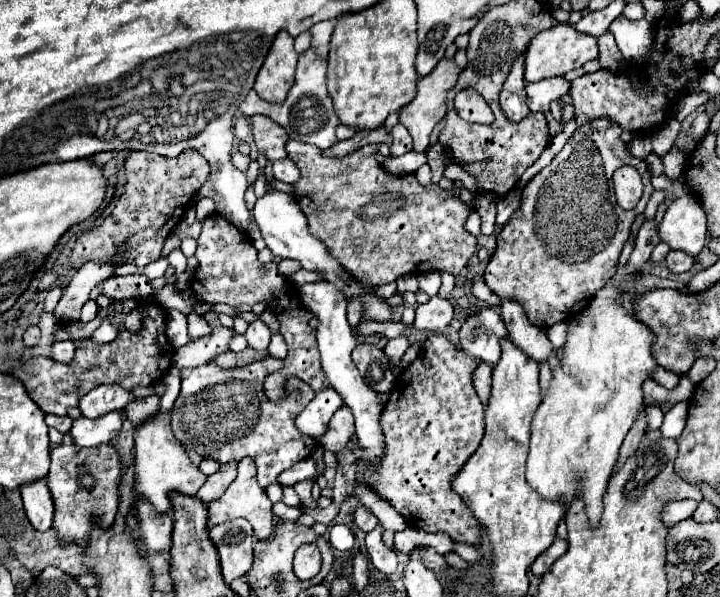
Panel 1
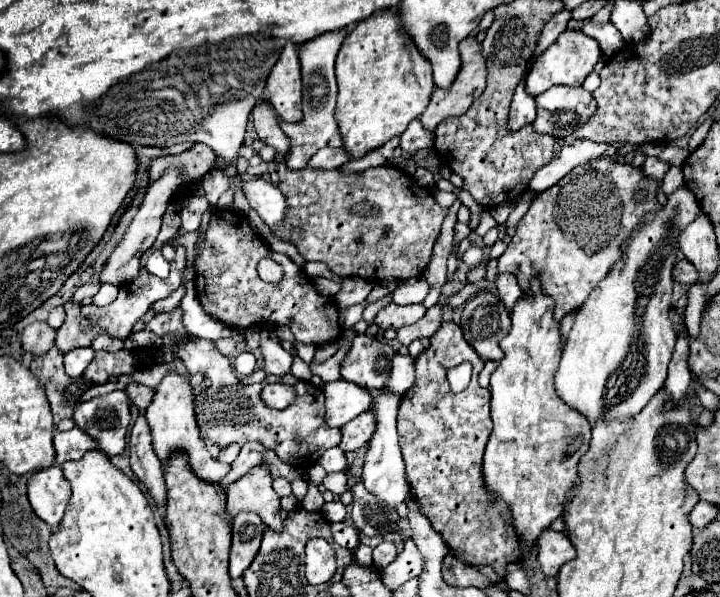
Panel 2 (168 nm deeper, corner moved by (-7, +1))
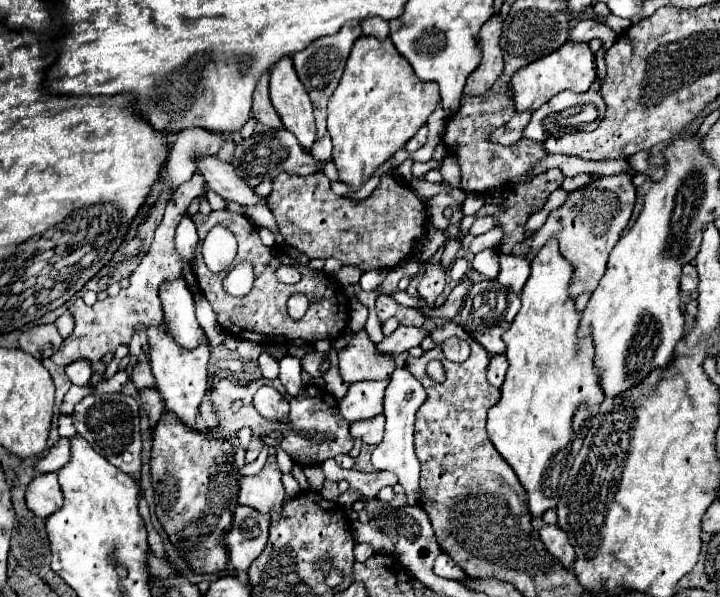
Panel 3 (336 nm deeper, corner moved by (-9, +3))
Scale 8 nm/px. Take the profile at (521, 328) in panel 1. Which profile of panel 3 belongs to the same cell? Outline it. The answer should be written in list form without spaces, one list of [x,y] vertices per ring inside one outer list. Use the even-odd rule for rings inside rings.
[[[499,256],[501,270],[497,282],[513,292],[521,292],[529,278],[529,260],[517,256]]]

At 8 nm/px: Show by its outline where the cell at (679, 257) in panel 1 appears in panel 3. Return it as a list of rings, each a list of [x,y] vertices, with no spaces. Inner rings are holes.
[[[685,264],[683,266],[683,274],[681,274],[681,290],[691,294],[693,290],[697,290],[697,284],[699,284],[699,274],[697,274],[697,268],[693,264]]]

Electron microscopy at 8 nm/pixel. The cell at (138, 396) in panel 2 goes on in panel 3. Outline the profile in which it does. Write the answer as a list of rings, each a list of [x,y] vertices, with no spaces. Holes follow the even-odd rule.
[[[141,358],[133,372],[131,372],[131,382],[137,386],[137,388],[151,388],[155,384],[155,378],[153,378],[153,372],[151,372],[151,366],[149,366],[149,358]]]

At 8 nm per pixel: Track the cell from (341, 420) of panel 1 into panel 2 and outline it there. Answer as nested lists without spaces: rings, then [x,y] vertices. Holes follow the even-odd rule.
[[[371,410],[355,416],[353,420],[349,420],[345,426],[341,426],[341,444],[339,448],[343,452],[351,452],[351,450],[359,450],[361,446],[365,446],[371,438],[375,430],[375,416],[371,414]]]

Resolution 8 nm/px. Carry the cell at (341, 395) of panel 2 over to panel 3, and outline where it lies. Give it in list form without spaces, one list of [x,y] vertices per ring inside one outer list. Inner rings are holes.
[[[389,378],[379,382],[357,382],[351,384],[347,396],[339,400],[339,412],[347,422],[357,422],[383,414],[383,396]]]

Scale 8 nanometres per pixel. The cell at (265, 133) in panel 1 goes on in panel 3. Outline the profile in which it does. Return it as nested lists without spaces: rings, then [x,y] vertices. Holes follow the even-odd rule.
[[[265,70],[257,82],[257,88],[255,88],[255,94],[253,94],[253,110],[255,118],[267,126],[267,128],[279,128],[281,126],[281,120],[279,120],[279,114],[275,112],[275,108],[271,106],[271,100],[269,100],[269,70]]]

